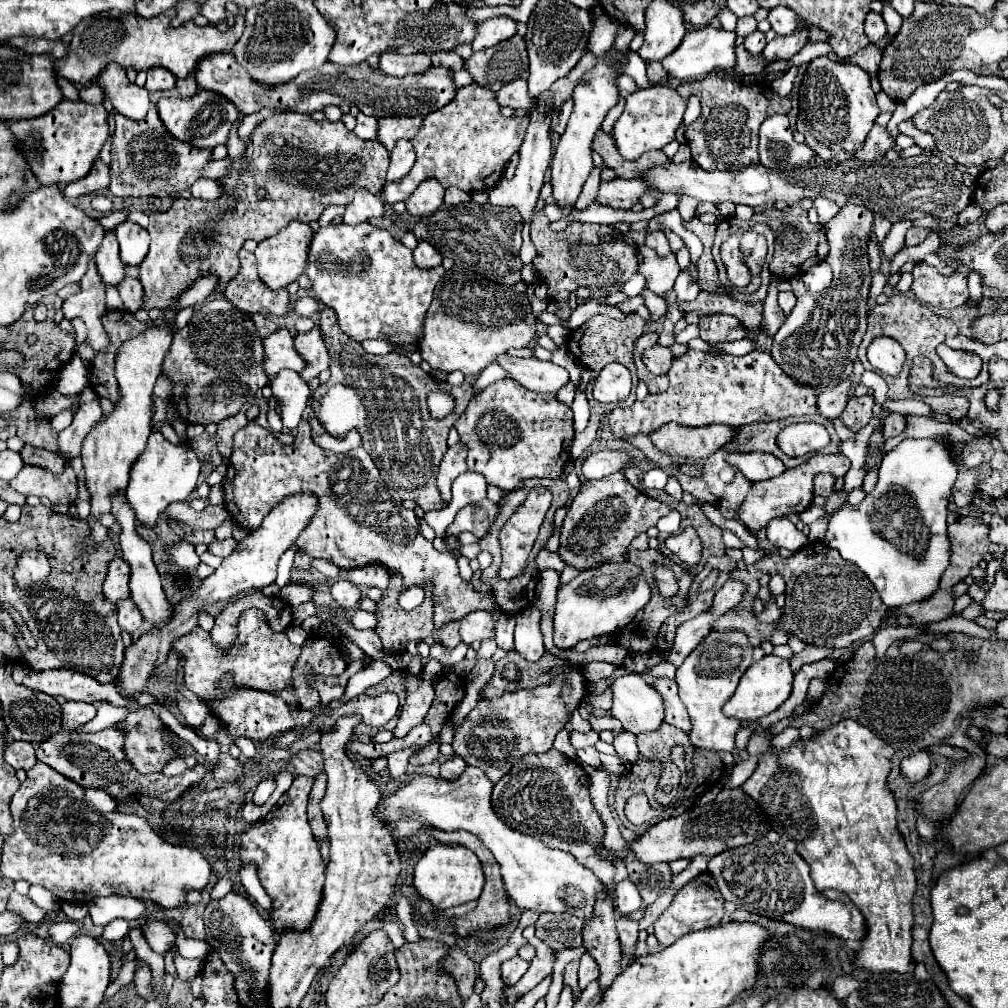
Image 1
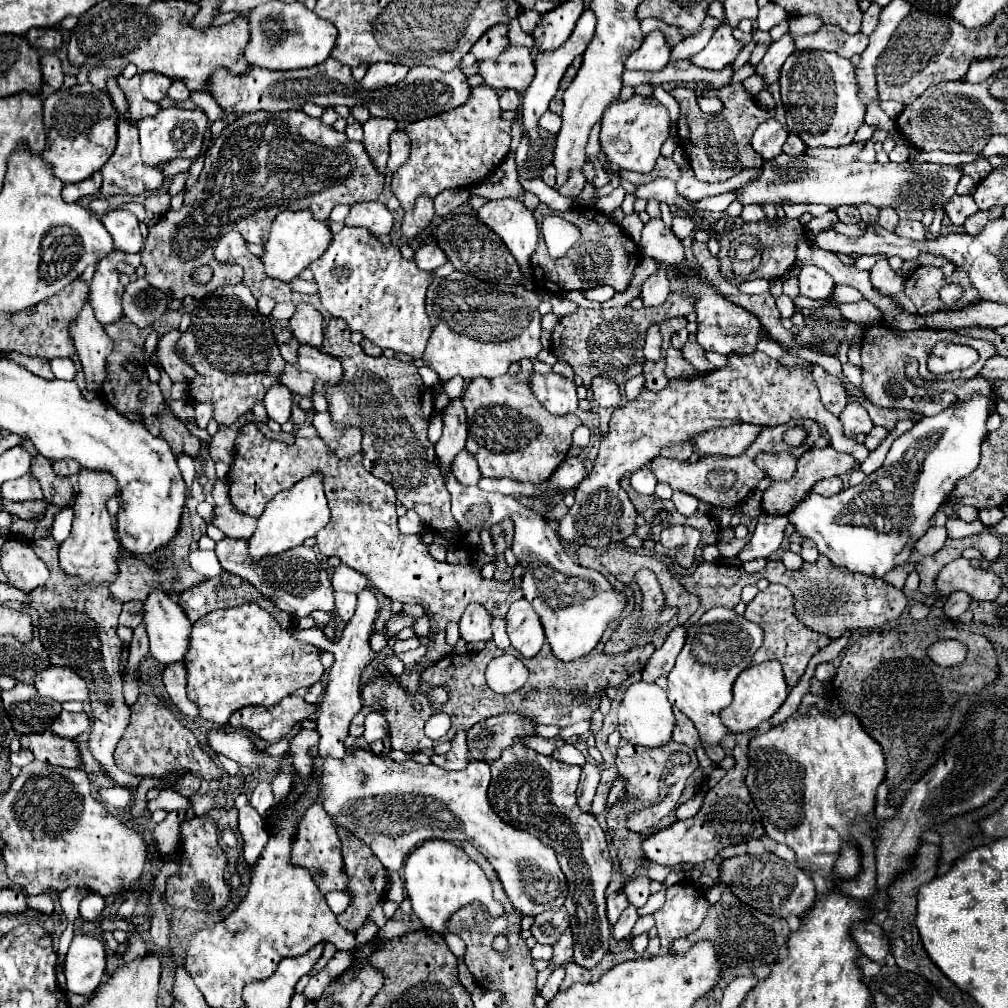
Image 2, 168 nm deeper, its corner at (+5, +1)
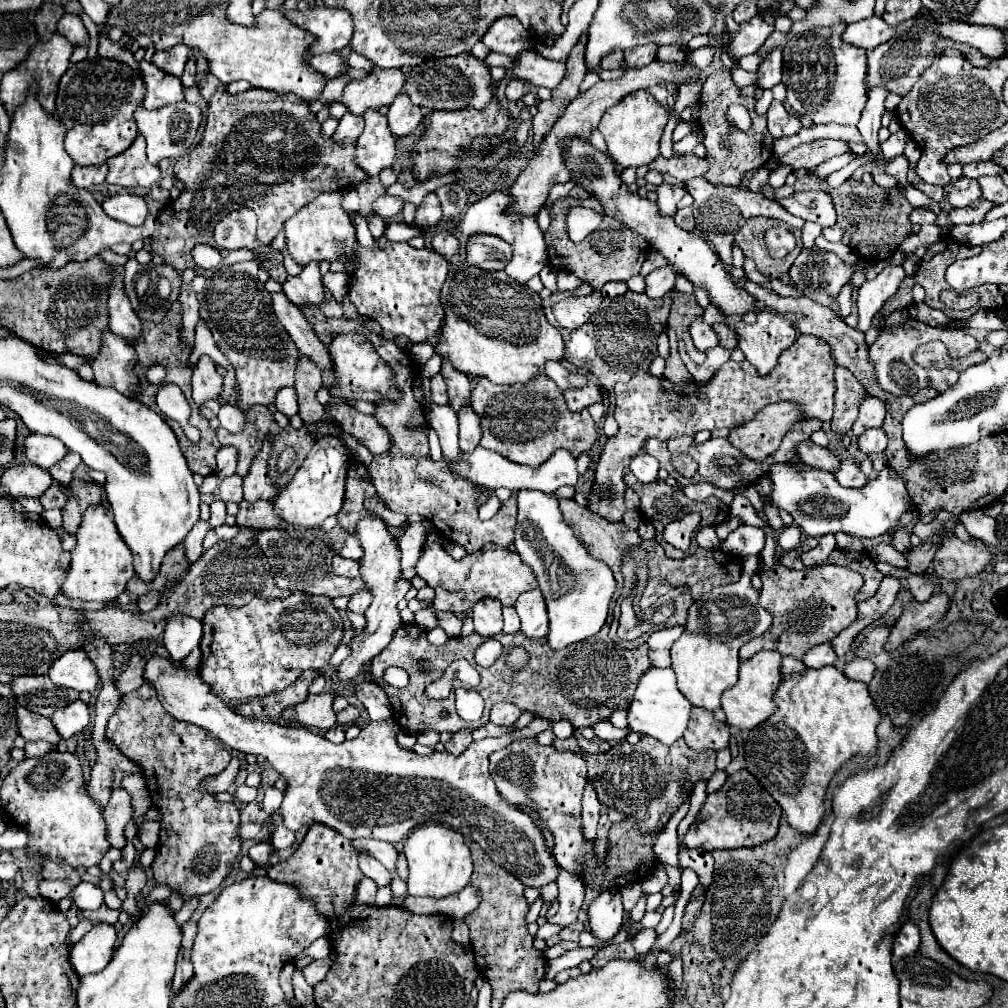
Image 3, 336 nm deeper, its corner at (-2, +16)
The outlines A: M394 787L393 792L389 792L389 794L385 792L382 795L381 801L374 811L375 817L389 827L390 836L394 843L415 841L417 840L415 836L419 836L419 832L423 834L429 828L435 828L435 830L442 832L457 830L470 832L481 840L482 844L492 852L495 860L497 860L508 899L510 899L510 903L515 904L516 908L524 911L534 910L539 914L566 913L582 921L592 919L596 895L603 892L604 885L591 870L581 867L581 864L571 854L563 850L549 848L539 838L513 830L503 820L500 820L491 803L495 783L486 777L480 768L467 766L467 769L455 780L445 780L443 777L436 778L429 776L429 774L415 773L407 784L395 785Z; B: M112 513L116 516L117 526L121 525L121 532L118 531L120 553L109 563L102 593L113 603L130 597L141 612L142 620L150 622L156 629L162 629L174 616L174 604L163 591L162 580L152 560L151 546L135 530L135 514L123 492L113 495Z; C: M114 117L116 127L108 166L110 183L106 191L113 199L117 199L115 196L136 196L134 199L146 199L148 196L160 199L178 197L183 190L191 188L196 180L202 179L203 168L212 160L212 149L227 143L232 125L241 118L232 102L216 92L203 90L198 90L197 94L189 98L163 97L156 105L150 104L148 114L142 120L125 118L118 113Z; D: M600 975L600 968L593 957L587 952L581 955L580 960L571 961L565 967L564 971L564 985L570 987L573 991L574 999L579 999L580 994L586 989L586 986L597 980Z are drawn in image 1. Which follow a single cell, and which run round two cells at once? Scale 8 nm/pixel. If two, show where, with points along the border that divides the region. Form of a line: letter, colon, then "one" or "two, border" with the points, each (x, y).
A: one
B: two, border (119, 553), (129, 567), (128, 586), (130, 596)
C: two, border (156, 105), (158, 118), (170, 135), (186, 143), (211, 150)
D: two, border (578, 961), (577, 985), (582, 990)

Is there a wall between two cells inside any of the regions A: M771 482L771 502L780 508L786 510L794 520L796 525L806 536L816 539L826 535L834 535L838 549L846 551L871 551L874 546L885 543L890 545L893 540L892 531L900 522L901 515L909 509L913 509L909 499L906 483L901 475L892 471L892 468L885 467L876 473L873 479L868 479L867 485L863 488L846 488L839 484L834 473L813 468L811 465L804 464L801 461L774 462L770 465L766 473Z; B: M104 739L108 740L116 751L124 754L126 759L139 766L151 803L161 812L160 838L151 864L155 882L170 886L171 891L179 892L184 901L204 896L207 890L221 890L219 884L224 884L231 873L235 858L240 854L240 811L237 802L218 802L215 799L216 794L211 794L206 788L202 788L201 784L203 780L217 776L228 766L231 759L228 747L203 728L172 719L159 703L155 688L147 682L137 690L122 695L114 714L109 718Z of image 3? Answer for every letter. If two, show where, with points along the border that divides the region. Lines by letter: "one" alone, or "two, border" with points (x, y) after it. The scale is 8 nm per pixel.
A: two, border (891, 533), (880, 533), (874, 537), (858, 537), (844, 531), (837, 531), (833, 534)
B: one

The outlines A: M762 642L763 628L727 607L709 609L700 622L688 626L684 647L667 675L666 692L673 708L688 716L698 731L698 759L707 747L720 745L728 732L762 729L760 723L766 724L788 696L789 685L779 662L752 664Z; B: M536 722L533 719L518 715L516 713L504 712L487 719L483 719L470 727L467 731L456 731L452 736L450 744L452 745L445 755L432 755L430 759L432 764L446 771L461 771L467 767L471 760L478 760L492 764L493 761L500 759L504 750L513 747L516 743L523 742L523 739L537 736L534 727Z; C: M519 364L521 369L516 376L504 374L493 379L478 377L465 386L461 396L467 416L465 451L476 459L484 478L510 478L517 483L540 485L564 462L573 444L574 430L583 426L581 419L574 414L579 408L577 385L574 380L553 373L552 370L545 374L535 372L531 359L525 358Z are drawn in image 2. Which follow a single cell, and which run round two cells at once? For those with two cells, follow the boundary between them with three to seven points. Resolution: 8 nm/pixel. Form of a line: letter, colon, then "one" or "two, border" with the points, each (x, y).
A: two, border (751, 663), (735, 679), (732, 685), (731, 701), (718, 713), (721, 722), (729, 731)
B: two, border (465, 732), (466, 746), (471, 759)
C: two, border (533, 370), (528, 377), (528, 390), (533, 396), (547, 410), (554, 414), (573, 414)

